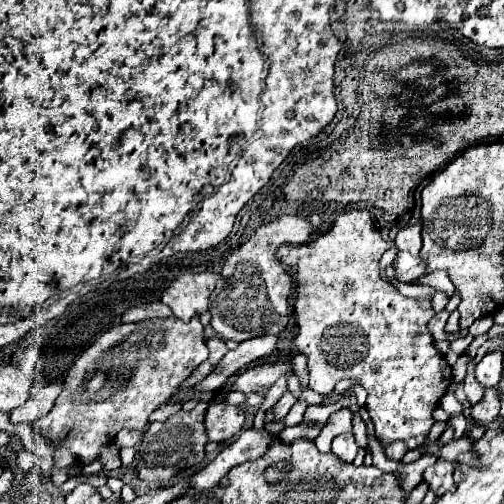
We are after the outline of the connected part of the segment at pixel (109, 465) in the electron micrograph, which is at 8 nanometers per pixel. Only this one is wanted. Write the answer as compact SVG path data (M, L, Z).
M113 444L108 445L103 449L99 461L103 464L104 470L106 471L112 471L122 467L119 452Z

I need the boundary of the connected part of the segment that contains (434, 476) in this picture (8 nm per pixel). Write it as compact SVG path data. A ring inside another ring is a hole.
M439 457L433 467L427 467L425 469L423 481L429 485L429 489L437 497L445 495L447 491L455 491L455 483L453 483L453 463Z

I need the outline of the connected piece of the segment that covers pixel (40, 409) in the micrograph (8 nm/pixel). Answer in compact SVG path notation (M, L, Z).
M51 383L51 385L43 385L39 389L35 389L31 393L31 397L17 409L13 409L11 415L11 423L33 423L39 417L47 415L57 399L57 395L61 393L61 385Z

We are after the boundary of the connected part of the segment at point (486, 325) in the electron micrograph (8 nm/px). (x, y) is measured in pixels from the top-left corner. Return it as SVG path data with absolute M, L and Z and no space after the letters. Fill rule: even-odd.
M486 315L475 321L468 329L468 332L473 336L477 337L490 330L493 326L494 320L492 315Z

